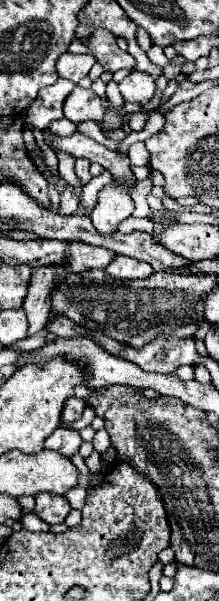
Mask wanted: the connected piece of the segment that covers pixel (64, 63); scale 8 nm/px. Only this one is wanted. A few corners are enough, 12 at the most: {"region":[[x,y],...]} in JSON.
{"region":[[64,52],[58,76],[78,82],[96,64],[90,54]]}

